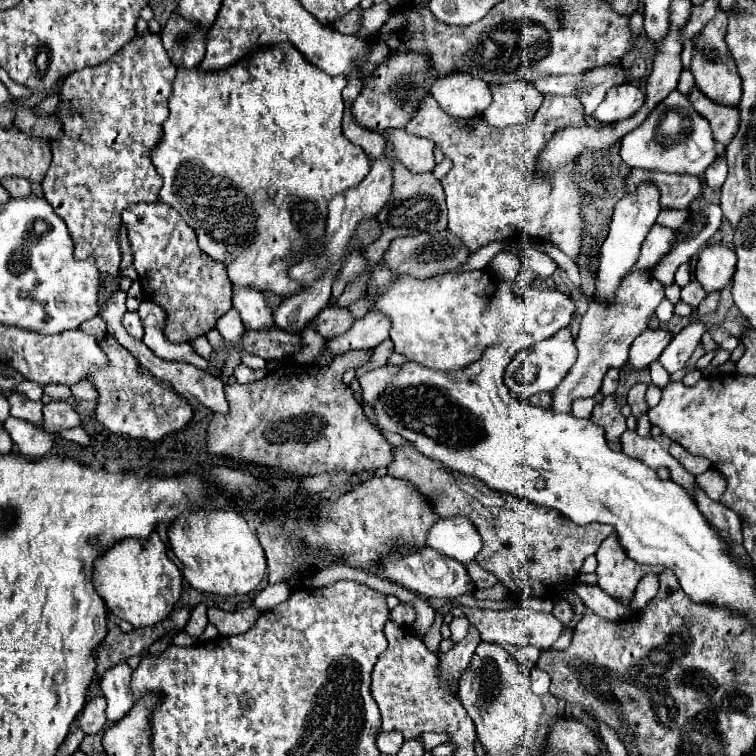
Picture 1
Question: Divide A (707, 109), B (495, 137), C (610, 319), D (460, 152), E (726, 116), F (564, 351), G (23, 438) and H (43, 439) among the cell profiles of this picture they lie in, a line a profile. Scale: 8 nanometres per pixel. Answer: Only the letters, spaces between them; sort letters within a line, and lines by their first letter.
A E
B D
C
F
G H

